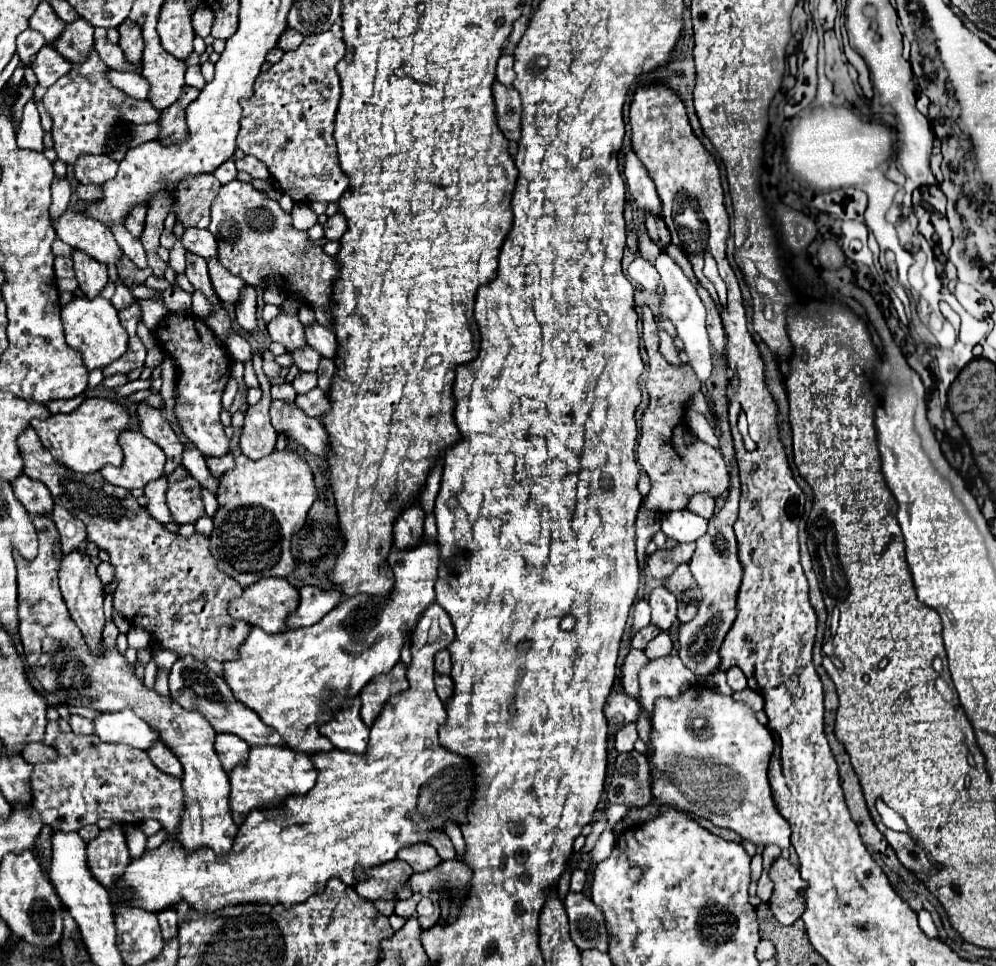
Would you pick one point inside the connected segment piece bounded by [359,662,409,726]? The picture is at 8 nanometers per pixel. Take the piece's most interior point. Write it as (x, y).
(374, 695)

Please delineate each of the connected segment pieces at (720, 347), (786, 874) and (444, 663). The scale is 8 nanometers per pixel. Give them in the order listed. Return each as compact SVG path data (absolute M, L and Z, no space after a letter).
M697 284L697 294L701 298L701 302L705 304L707 308L707 332L709 332L709 340L711 340L711 346L715 352L723 352L725 350L725 330L723 330L723 324L721 324L721 316L719 316L719 310L713 302L713 298L709 296L709 292Z
M777 858L773 862L771 880L775 882L775 890L769 906L783 926L791 926L795 920L801 918L805 910L805 900L801 896L805 882L801 880L799 870L785 858Z
M439 650L435 654L435 670L439 674L449 674L451 672L451 656L449 656L449 650Z

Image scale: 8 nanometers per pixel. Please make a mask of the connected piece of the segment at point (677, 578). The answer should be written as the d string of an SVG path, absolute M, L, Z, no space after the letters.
M681 564L675 568L675 572L671 576L667 576L665 580L667 590L671 590L679 602L679 620L687 622L695 616L699 600L701 600L701 592L699 586L695 584L691 570L687 564Z

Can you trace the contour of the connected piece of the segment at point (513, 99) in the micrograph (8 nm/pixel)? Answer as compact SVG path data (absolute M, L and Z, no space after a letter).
M493 84L493 98L497 110L497 124L507 140L521 138L521 100L519 92L513 86Z

